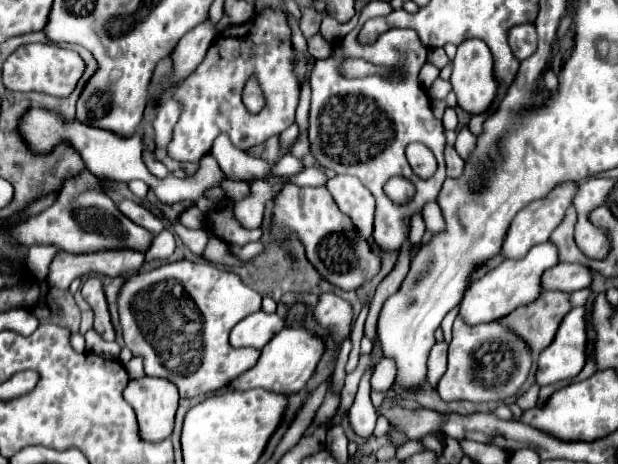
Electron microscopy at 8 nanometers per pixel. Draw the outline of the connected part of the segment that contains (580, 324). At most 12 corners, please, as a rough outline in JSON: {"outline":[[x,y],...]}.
{"outline":[[572,308],[540,352],[540,386],[586,364],[588,310]]}

